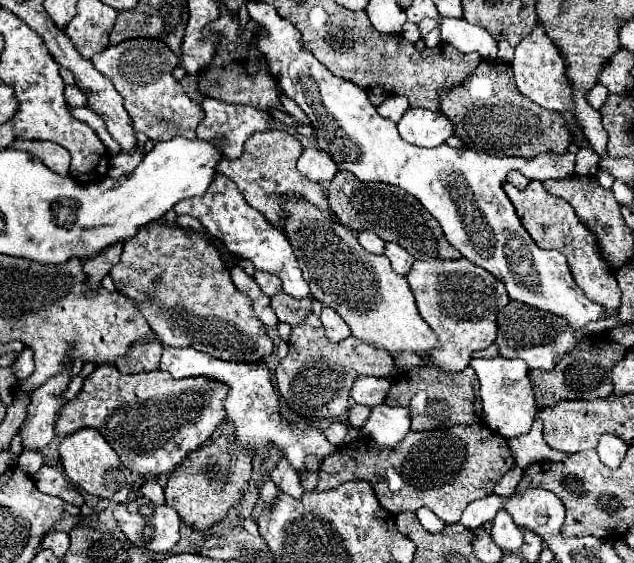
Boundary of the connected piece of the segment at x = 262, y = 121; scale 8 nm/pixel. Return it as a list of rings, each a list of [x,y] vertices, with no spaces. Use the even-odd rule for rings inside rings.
[[[205,97],[202,102],[202,108],[204,108],[204,118],[202,122],[198,124],[198,138],[200,140],[208,140],[208,142],[220,142],[220,148],[222,148],[222,154],[226,158],[238,158],[242,154],[242,148],[244,148],[244,142],[256,132],[256,130],[268,130],[268,124],[270,124],[270,118],[268,114],[264,114],[262,110],[256,110],[256,108],[250,108],[250,106],[236,106],[236,104],[226,104],[226,102],[220,102],[216,98]]]

